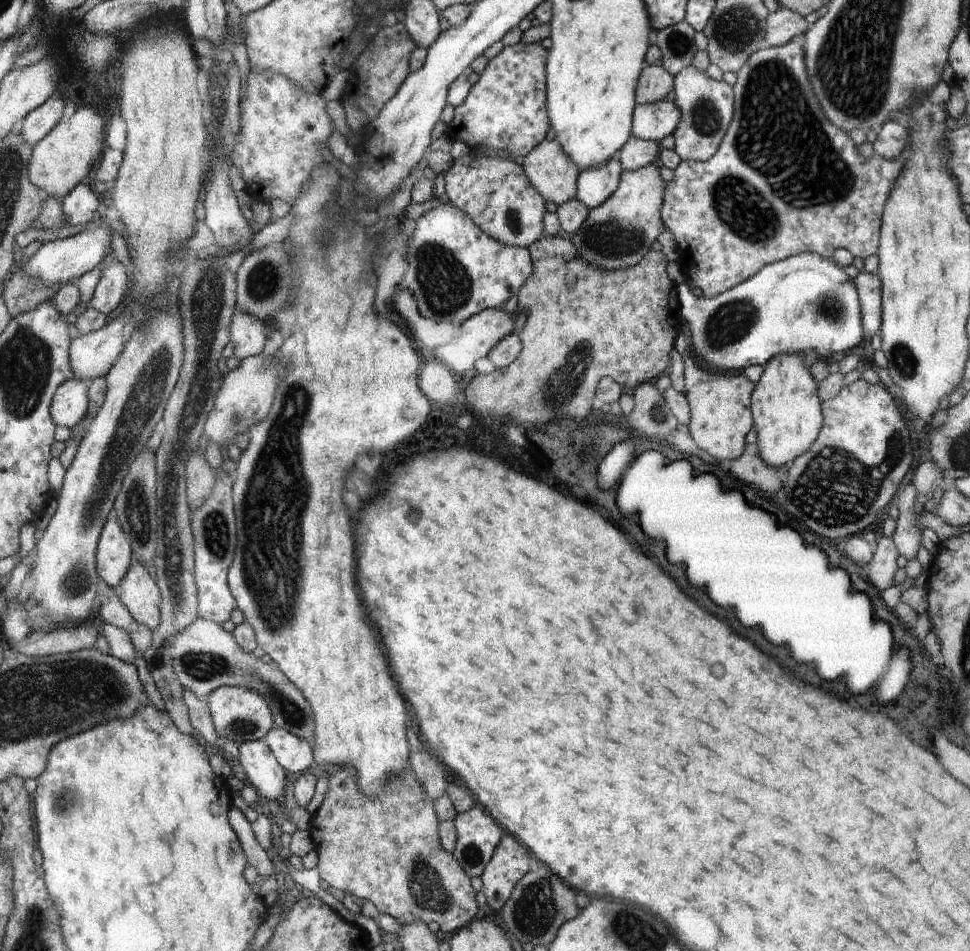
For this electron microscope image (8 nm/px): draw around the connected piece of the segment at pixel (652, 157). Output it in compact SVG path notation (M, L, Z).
M630 135L617 155L623 170L632 170L658 162L660 149L659 142Z

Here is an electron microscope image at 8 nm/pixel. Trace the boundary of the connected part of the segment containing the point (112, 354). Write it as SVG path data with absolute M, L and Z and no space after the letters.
M129 309L99 331L71 340L69 363L76 379L89 383L94 378L106 376L124 350L130 331Z

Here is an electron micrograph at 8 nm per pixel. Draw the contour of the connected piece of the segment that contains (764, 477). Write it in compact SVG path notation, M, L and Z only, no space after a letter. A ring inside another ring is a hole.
M746 443L744 452L731 462L732 476L740 482L752 486L754 490L774 494L782 488L778 478L778 469L769 467L759 455L756 443Z

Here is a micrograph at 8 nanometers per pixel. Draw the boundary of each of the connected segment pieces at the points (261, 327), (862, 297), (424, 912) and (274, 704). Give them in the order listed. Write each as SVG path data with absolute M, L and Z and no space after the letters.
M236 310L230 325L234 355L238 360L261 355L271 326Z
M860 272L853 278L862 311L862 324L866 336L881 330L881 280L877 274Z
M410 766L401 771L398 775L391 775L391 779L385 784L383 791L377 797L366 799L359 794L356 771L353 769L342 768L334 776L328 779L328 790L319 809L311 815L310 834L315 844L315 851L318 853L319 861L317 869L322 880L328 882L329 886L340 888L344 892L351 892L353 898L370 900L380 913L392 916L399 920L403 925L409 925L420 921L425 925L430 922L436 922L439 930L442 932L457 932L464 928L470 921L476 918L478 914L478 906L475 899L475 890L470 885L470 877L464 872L464 869L456 862L453 853L446 852L441 847L441 842L438 834L439 820L437 819L433 804L435 800L431 799L421 787L421 784L416 780L414 771Z
M197 618L173 638L171 657L178 682L184 689L190 689L201 701L207 702L207 696L218 687L246 687L265 698L276 727L307 740L313 748L315 722L304 695L280 669L272 668L262 659L256 658L254 653L245 653L235 643L231 633L219 624Z

